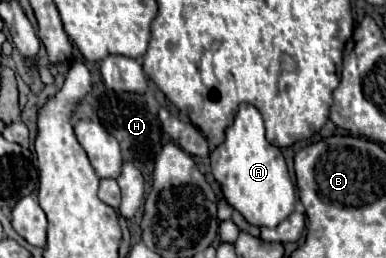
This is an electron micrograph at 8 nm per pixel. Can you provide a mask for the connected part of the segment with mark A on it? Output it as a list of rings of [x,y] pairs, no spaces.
[[[241,104],[235,122],[227,128],[227,138],[211,152],[211,172],[225,200],[253,226],[277,226],[295,210],[295,186],[289,178],[281,150],[267,142],[259,110]]]

